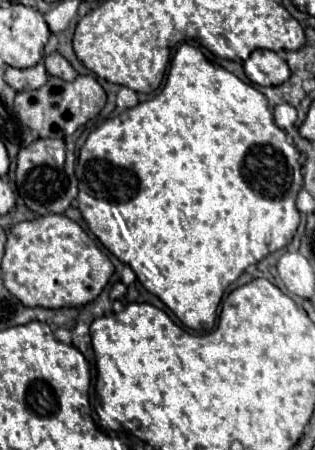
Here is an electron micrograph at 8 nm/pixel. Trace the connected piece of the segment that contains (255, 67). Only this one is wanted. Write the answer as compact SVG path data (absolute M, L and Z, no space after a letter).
M255 50L245 62L245 74L259 86L279 86L291 76L287 62L271 50Z

